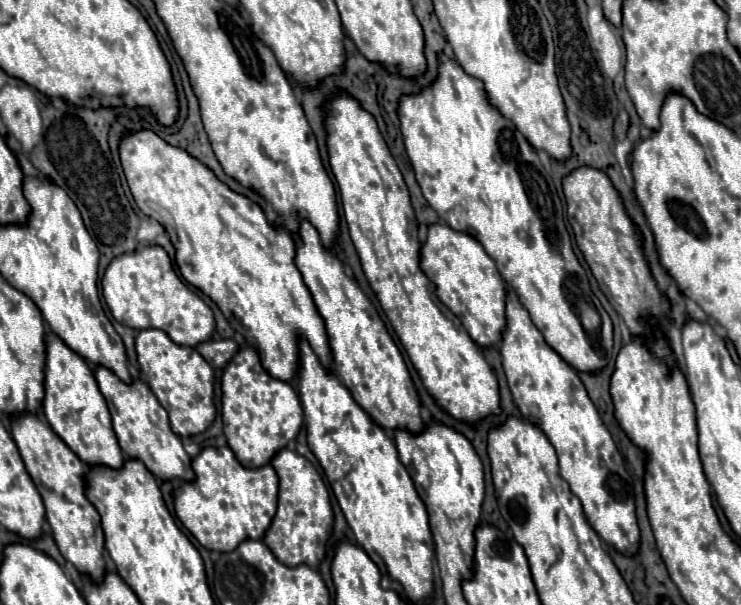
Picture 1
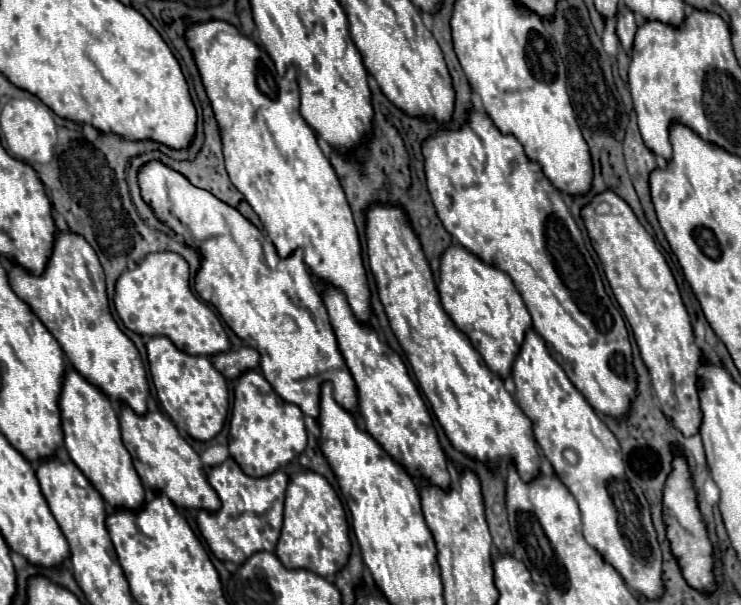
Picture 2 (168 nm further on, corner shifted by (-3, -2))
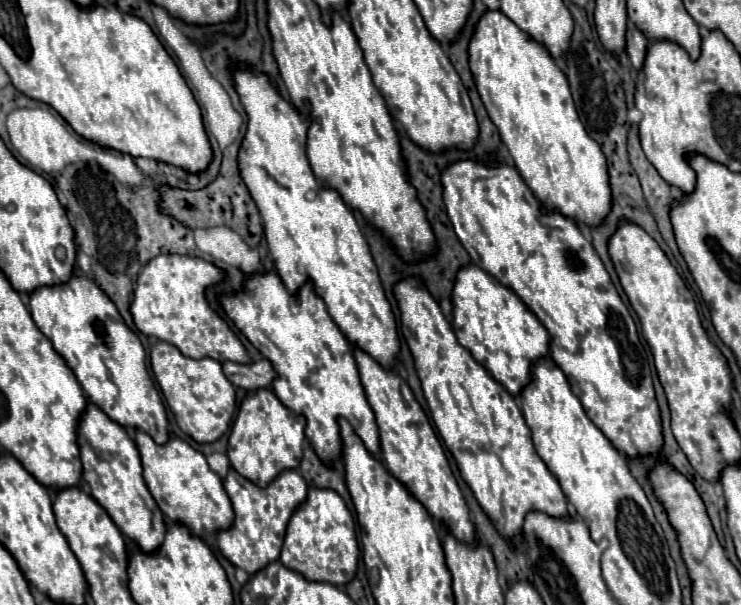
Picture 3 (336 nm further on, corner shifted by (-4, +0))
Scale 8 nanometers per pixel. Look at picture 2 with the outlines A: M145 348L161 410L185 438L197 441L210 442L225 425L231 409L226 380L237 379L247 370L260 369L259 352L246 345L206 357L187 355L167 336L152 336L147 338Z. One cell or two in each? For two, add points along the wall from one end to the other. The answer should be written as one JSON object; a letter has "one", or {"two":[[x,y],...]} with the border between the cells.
{"A":{"two":[[209,357],[210,363],[226,379]]}}

